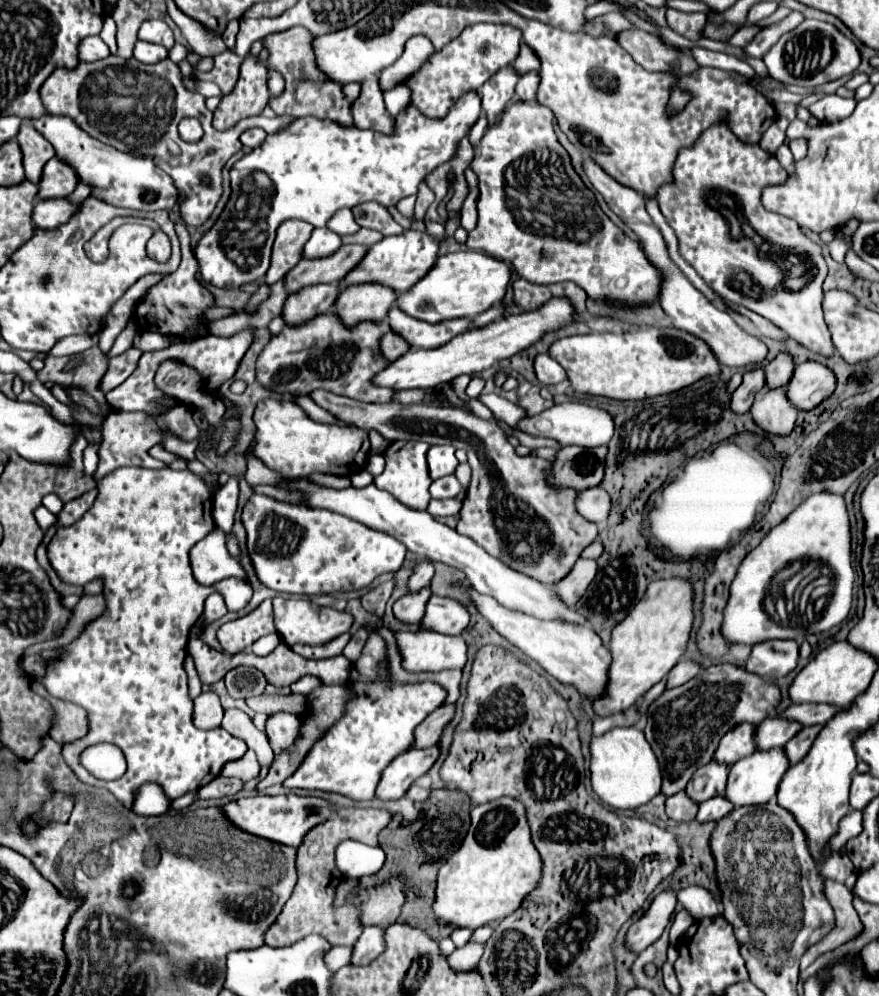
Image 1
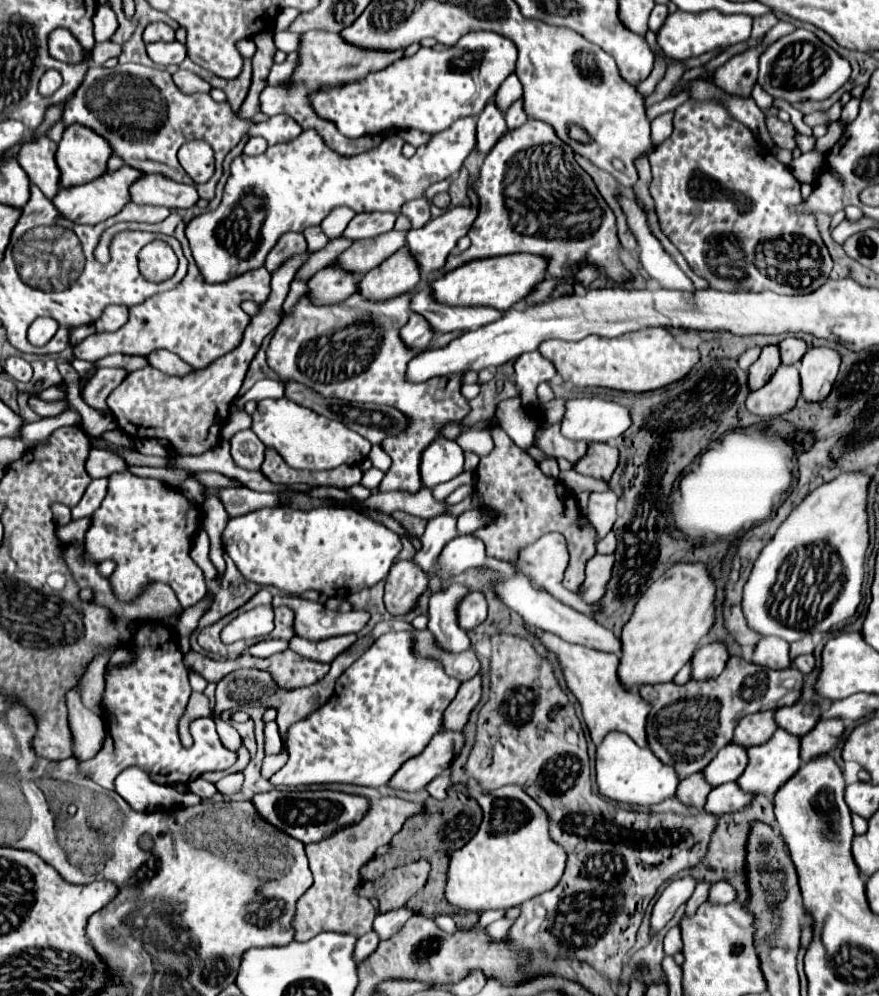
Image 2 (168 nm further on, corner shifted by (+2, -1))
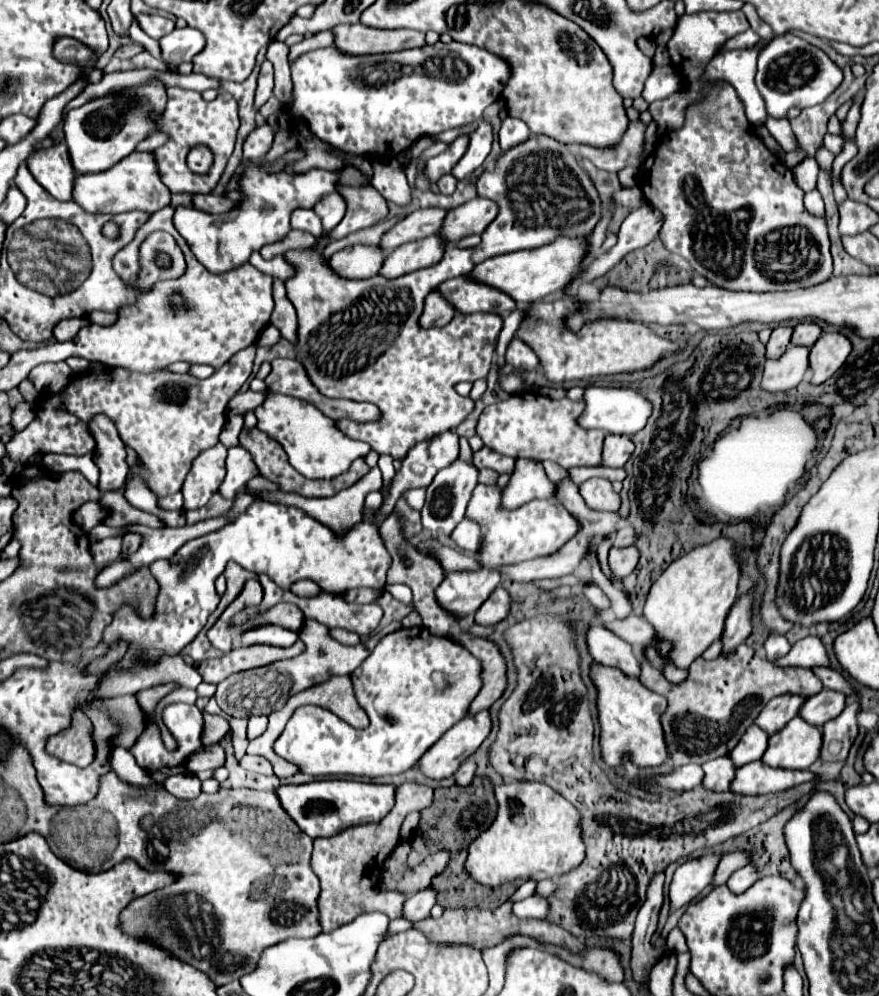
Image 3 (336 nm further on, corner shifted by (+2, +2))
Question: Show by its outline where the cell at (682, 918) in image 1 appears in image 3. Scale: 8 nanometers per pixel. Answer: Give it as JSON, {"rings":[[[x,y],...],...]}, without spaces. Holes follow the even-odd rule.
{"rings":[[[732,852],[732,854],[726,854],[720,864],[718,864],[718,870],[716,870],[716,876],[712,880],[714,886],[720,886],[720,884],[726,884],[726,880],[730,878],[732,872],[744,868],[746,864],[750,862],[750,854],[748,852]]]}

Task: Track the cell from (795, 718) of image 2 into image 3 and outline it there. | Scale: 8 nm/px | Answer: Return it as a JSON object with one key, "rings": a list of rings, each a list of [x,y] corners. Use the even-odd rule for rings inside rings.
{"rings":[[[822,690],[806,700],[802,706],[802,718],[808,724],[824,726],[828,720],[840,716],[840,712],[846,708],[846,694],[834,692],[834,690]]]}

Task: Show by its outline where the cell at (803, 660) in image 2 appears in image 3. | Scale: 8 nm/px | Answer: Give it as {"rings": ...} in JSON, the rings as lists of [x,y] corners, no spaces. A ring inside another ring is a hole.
{"rings":[[[814,668],[814,672],[816,672],[816,676],[822,680],[824,688],[842,692],[842,694],[848,696],[848,700],[854,698],[856,690],[854,690],[852,682],[850,682],[848,678],[844,678],[840,672],[836,672],[836,670],[832,670],[832,668]]]}

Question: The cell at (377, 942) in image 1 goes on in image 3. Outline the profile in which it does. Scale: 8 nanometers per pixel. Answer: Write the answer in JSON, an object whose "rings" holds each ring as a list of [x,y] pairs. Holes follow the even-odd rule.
{"rings":[[[426,888],[414,896],[410,896],[406,900],[406,912],[404,912],[404,918],[406,920],[412,920],[412,922],[418,922],[418,920],[424,920],[430,916],[430,910],[432,906],[436,904],[436,888]]]}

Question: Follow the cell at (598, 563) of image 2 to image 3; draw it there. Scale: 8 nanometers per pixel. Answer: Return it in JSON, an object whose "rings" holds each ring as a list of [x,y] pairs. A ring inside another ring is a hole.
{"rings":[[[628,546],[628,548],[610,548],[610,568],[612,572],[618,576],[618,578],[624,578],[626,574],[630,574],[638,560],[640,560],[640,554],[638,554],[638,548],[634,546]]]}

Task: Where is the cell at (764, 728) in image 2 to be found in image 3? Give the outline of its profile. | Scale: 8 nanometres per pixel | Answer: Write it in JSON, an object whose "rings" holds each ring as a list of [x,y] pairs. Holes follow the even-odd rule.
{"rings":[[[782,694],[776,696],[774,700],[770,700],[764,710],[760,712],[756,724],[766,730],[768,734],[774,734],[778,730],[782,730],[794,716],[798,716],[800,706],[806,702],[804,696],[800,694]]]}

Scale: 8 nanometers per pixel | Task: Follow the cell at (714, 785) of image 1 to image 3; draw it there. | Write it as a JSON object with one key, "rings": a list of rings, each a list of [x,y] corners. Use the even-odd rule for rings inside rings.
{"rings":[[[750,726],[746,734],[742,736],[742,740],[738,742],[738,746],[734,748],[734,752],[730,754],[734,756],[734,764],[738,764],[740,768],[742,764],[748,764],[750,760],[760,760],[766,748],[768,748],[768,734],[758,726]]]}

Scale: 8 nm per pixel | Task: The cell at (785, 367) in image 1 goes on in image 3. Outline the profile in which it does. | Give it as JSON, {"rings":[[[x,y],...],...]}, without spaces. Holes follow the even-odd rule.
{"rings":[[[802,322],[794,328],[792,344],[802,344],[802,346],[812,346],[822,334],[822,328],[816,322]]]}

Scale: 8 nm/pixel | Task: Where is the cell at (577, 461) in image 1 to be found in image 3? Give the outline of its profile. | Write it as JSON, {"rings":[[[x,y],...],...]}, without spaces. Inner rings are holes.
{"rings":[[[608,434],[604,440],[604,452],[602,452],[602,464],[604,466],[616,466],[622,468],[630,456],[634,452],[634,442],[630,440],[630,436],[616,436],[616,434]]]}

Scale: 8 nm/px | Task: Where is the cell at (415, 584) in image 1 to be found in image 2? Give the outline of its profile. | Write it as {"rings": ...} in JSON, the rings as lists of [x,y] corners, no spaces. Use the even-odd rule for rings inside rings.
{"rings":[[[444,513],[444,515],[430,519],[424,535],[420,537],[422,547],[414,555],[414,563],[418,563],[428,573],[436,557],[442,553],[444,545],[454,537],[456,537],[456,517]]]}

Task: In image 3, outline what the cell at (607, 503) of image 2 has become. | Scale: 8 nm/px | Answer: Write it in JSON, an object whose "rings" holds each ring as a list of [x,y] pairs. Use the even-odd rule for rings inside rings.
{"rings":[[[606,540],[606,544],[598,544],[598,546],[596,547],[597,558],[605,576],[613,584],[621,583],[621,581],[618,581],[614,578],[614,575],[612,574],[608,565],[608,552],[610,550],[610,546],[612,546],[612,544],[610,544],[610,540]]]}

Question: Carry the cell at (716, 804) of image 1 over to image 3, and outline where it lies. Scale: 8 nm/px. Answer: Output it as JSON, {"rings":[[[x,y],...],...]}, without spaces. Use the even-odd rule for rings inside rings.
{"rings":[[[754,760],[742,768],[738,768],[738,776],[734,778],[734,792],[738,794],[766,794],[766,792],[782,792],[794,788],[802,782],[814,780],[816,776],[810,770],[784,770],[770,768],[762,764],[762,760]]]}

